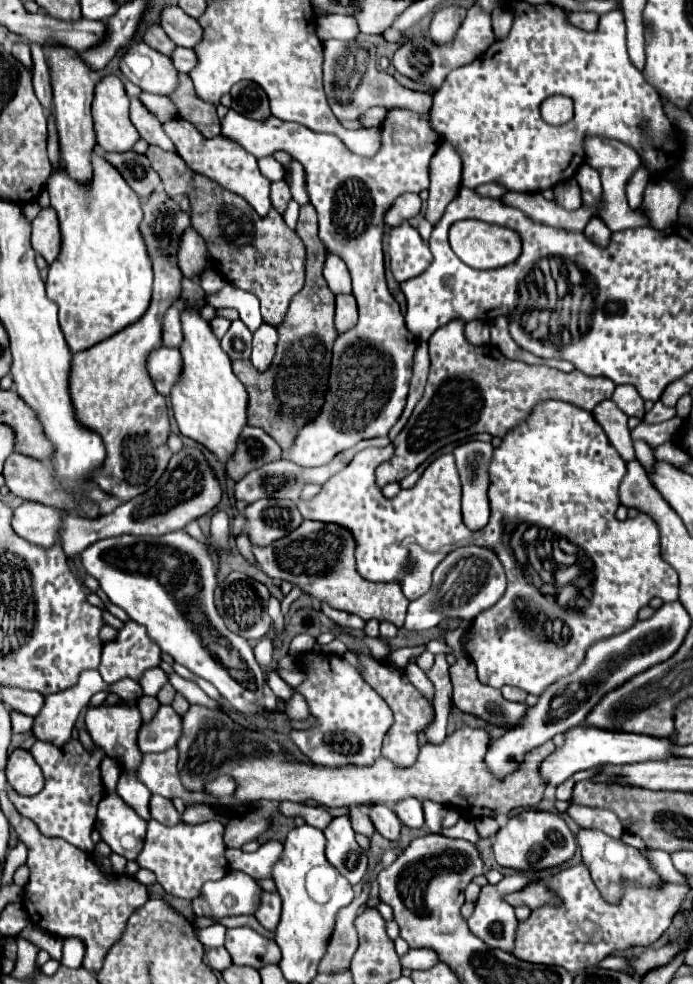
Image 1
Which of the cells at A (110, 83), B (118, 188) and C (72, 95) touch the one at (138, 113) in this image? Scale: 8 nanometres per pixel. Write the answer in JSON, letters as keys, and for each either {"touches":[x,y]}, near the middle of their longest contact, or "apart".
{"A":{"touches":[131,122]},"B":"apart","C":"apart"}

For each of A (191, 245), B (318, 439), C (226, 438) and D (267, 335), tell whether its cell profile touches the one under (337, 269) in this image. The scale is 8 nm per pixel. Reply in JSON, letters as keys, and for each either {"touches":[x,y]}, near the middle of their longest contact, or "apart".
{"A":"apart","B":{"touches":[345,265]},"C":"apart","D":"apart"}

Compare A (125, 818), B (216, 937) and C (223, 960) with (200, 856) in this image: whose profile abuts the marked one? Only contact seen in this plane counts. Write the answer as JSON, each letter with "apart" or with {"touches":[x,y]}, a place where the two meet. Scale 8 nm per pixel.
{"A":{"touches":[143,841]},"B":"apart","C":"apart"}

